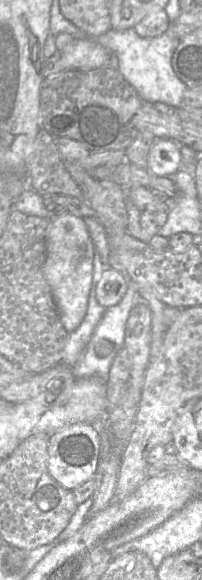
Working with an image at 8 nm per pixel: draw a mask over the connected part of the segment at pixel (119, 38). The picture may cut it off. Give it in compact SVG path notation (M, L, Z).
M171 27L163 34L152 38L140 37L133 28L129 28L110 29L94 39L106 50L116 54L117 70L142 99L148 102L162 102L173 107L181 105L186 85L177 77L172 68L171 59L178 41Z

